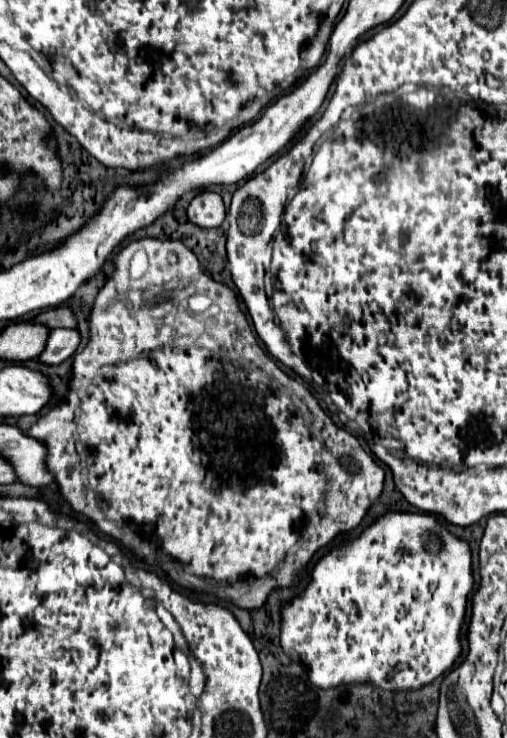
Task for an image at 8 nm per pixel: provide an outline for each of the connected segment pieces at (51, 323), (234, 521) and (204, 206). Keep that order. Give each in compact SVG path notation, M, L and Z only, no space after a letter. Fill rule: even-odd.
M49 309L39 313L35 319L31 319L31 323L37 325L47 325L47 329L73 329L77 325L75 315L69 309Z
M145 237L139 241L131 241L127 247L117 251L113 255L113 275L99 289L99 293L91 305L91 313L89 313L87 321L89 321L89 343L81 351L77 351L73 357L73 375L71 377L75 377L75 379L69 379L69 393L65 395L65 401L53 409L49 409L45 415L41 415L25 431L25 435L33 437L45 445L45 449L47 449L45 465L49 465L49 473L55 475L55 483L59 487L61 497L71 505L73 511L87 515L97 525L99 531L117 539L137 559L141 559L149 565L159 565L169 575L169 579L173 579L181 587L191 589L195 593L213 593L215 597L225 599L239 609L247 609L247 611L261 609L273 589L297 585L301 579L299 575L307 569L307 565L309 565L311 557L317 553L317 549L329 545L339 533L347 533L347 531L353 531L355 527L359 527L359 523L369 513L371 505L381 497L385 471L375 463L371 453L361 447L357 437L353 437L349 431L345 431L333 423L333 419L319 407L317 399L311 395L309 389L305 389L293 377L283 373L277 367L277 363L261 347L257 347L259 343L249 327L247 315L243 313L243 309L239 305L237 293L233 289L229 289L225 283L219 283L213 277L209 277L207 273L203 273L195 253L191 249L187 249L181 241L161 241L161 239ZM197 419L199 421L205 419L205 427L203 427L205 433L201 433ZM77 455L81 457L83 463L87 463L87 469L89 469L87 481L85 481L85 465L81 465ZM93 491L97 493L97 501L101 501L101 509L97 509ZM321 499L325 505L325 513L319 517L313 531L307 531L309 515L311 515L309 511L313 511L313 509L317 511L317 503Z
M201 191L195 195L187 207L187 217L199 227L219 227L225 219L225 205L219 193Z

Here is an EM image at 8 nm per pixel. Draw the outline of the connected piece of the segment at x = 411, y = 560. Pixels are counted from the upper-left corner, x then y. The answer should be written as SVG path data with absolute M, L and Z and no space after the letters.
M387 513L387 515L379 517L371 527L367 527L357 539L353 539L347 545L335 547L313 567L311 581L309 581L305 593L295 597L281 611L281 647L291 659L297 659L297 657L301 659L301 663L307 667L309 679L321 689L349 685L349 683L371 683L379 689L391 689L391 691L421 689L421 687L429 685L445 669L449 669L455 663L455 659L459 657L459 653L461 653L459 631L461 631L467 597L469 597L471 589L473 589L471 549L465 541L451 535L441 523L435 521L435 517L431 517L427 513Z

